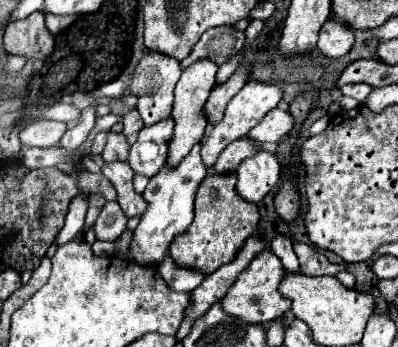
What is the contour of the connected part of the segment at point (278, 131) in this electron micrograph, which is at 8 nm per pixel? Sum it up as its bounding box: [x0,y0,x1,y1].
[249,109,293,141]

